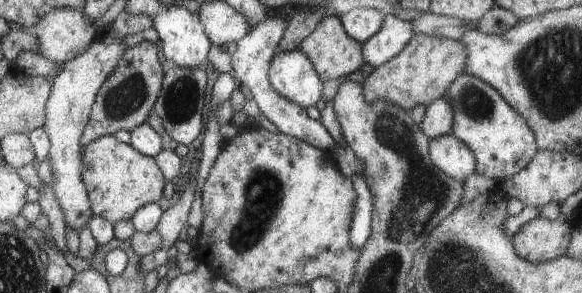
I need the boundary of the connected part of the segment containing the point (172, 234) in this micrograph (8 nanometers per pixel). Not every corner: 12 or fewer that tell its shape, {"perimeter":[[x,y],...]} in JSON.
{"perimeter":[[189,177],[179,201],[162,213],[156,230],[170,248],[187,226],[196,177]]}

